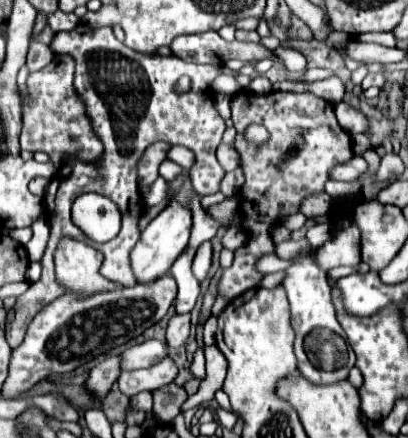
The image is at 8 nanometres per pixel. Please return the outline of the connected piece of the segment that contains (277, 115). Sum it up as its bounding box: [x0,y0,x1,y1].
[219,91,353,299]

